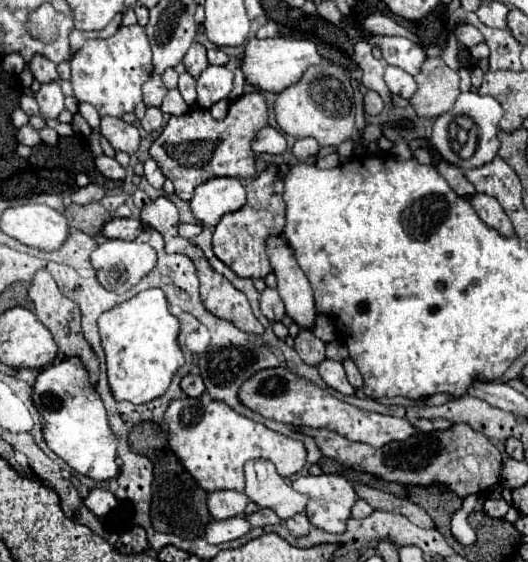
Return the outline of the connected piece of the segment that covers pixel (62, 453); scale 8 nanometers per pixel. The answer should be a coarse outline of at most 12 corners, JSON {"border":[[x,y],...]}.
{"border":[[77,356],[39,372],[45,442],[79,474],[117,476],[119,436]]}

